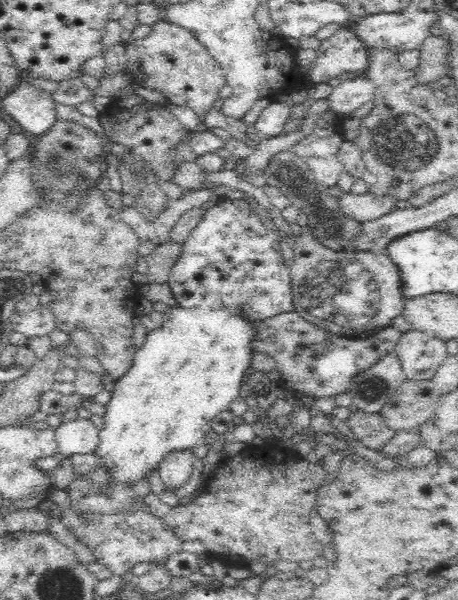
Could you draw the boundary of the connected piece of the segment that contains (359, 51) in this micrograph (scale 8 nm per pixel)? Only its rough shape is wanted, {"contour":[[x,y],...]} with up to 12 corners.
{"contour":[[343,26],[321,41],[309,82],[329,84],[368,65],[369,49]]}

